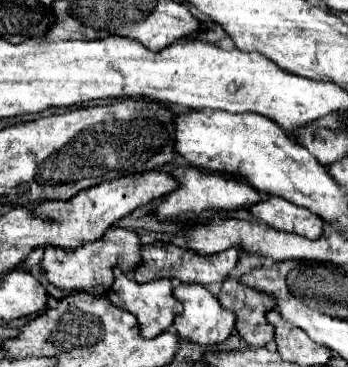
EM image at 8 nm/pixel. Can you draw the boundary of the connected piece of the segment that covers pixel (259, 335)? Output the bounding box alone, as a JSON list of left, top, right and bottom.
[218,278,276,348]

